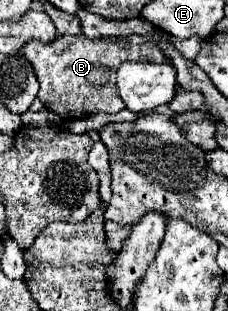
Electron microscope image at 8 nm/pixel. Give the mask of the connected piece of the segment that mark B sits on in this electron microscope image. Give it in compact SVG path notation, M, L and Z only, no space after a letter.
M161 29L161 33L157 35L121 37L121 45L117 43L117 39L105 39L105 37L89 39L85 35L61 35L49 43L31 39L29 43L25 43L21 51L25 53L25 57L35 69L35 75L41 85L37 97L45 103L45 107L65 119L77 119L83 115L117 113L125 109L125 105L121 103L121 97L117 95L117 87L115 87L117 67L123 61L171 63L171 59L159 47L161 39L167 39L169 43L173 43L173 47L181 51L185 59L191 59L191 61L195 61L195 55L199 53L201 41L203 41L203 37L199 35L193 35L189 39L179 39Z

